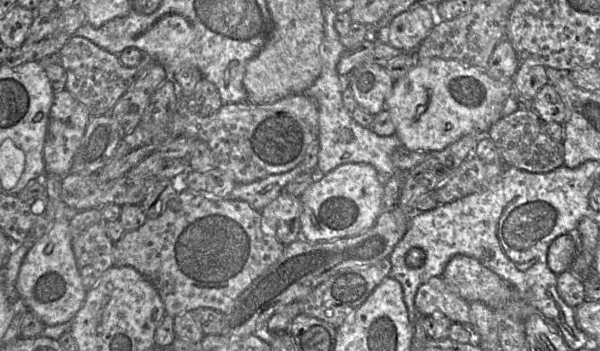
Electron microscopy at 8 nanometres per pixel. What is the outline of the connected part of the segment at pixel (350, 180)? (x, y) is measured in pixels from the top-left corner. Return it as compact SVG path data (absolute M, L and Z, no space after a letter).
M366 163L343 164L315 181L299 197L302 206L301 241L327 242L358 235L371 228L382 210L384 181Z

